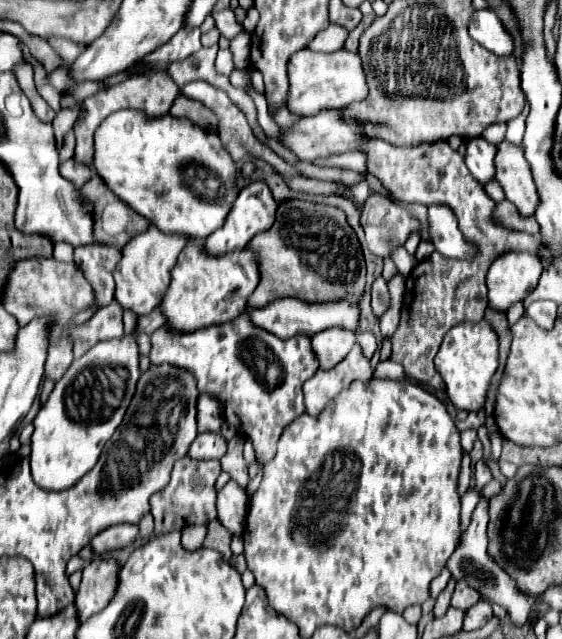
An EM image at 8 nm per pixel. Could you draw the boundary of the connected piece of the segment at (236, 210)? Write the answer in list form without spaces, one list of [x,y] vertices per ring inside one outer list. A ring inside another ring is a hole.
[[[255,180],[251,184],[247,184],[237,200],[233,202],[233,208],[229,210],[227,218],[225,218],[225,224],[213,232],[211,236],[205,238],[205,250],[211,254],[211,256],[221,256],[221,254],[227,254],[227,252],[233,252],[233,250],[243,250],[245,244],[257,234],[257,232],[263,232],[265,228],[269,228],[269,224],[273,224],[273,216],[275,216],[275,210],[277,210],[277,202],[273,200],[271,196],[271,190],[265,182],[261,180]]]

